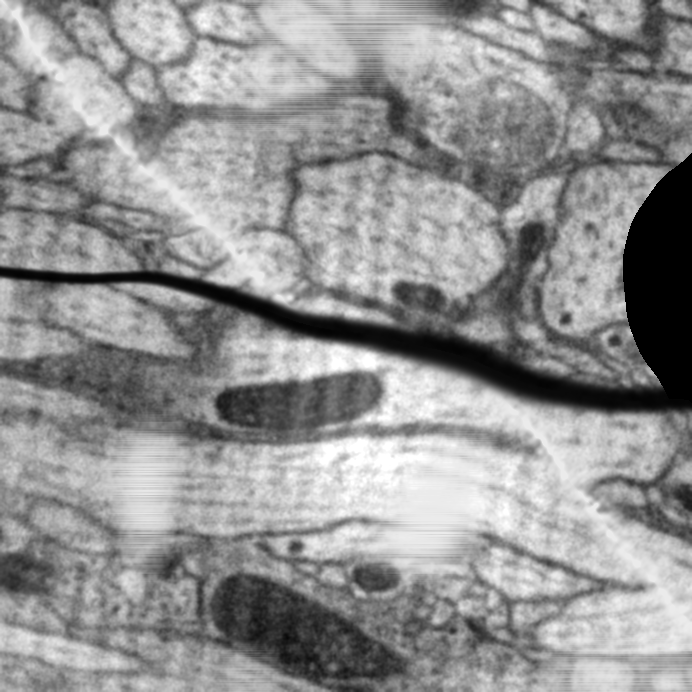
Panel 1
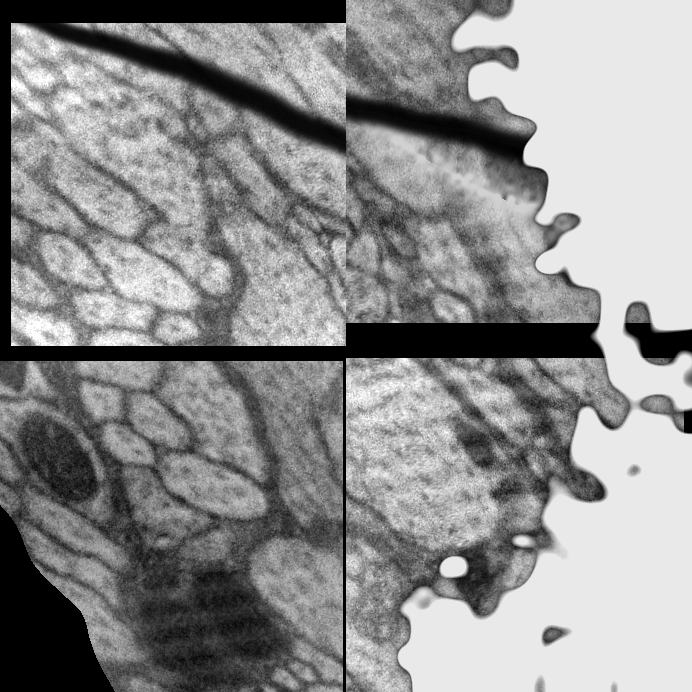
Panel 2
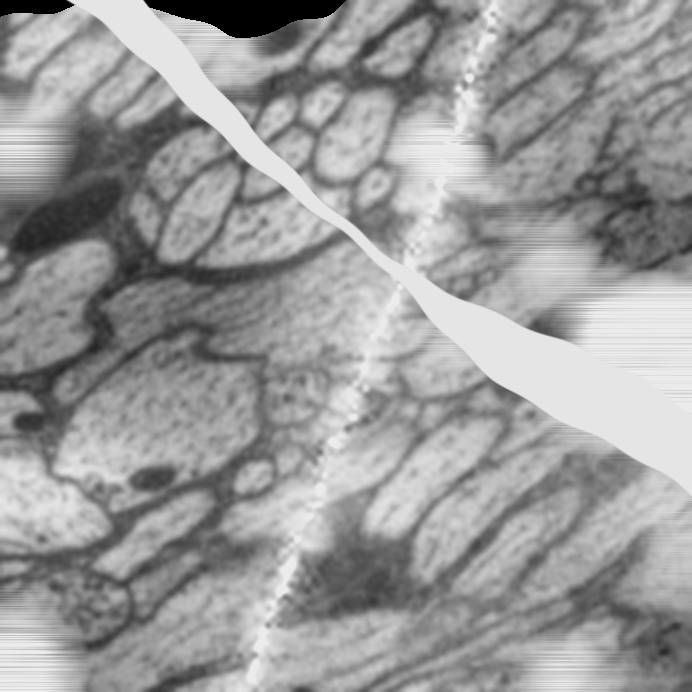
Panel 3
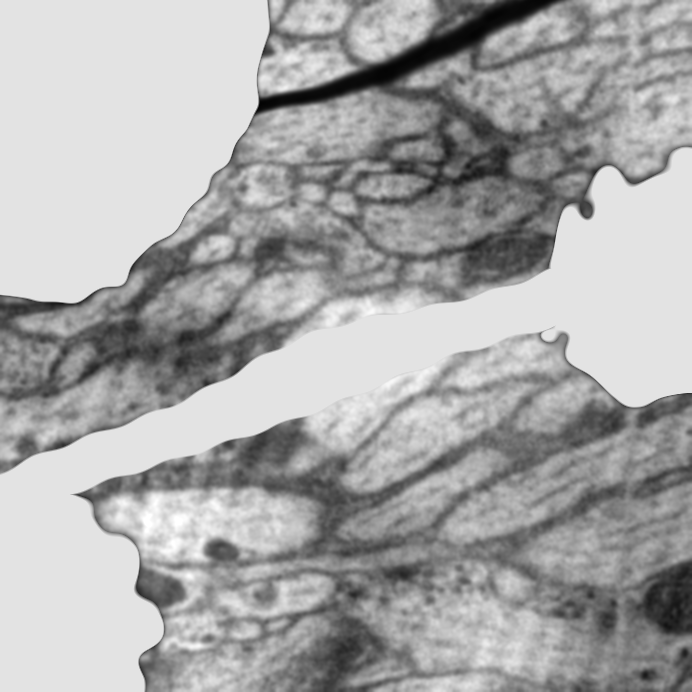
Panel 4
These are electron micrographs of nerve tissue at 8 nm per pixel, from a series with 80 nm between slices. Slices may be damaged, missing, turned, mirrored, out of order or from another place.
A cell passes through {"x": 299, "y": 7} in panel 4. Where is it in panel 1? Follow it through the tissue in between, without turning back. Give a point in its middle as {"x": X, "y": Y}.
{"x": 225, "y": 20}

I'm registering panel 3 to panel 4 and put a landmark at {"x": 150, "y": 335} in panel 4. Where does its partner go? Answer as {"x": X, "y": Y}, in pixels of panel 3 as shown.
{"x": 206, "y": 567}

